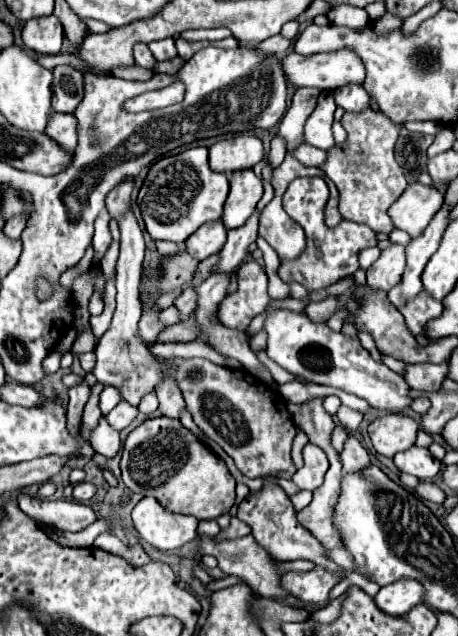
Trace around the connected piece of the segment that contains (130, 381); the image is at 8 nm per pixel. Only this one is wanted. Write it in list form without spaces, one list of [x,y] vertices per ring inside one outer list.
[[[128,212],[120,222],[120,258],[118,258],[118,266],[116,266],[116,312],[112,318],[112,326],[108,328],[108,332],[98,340],[98,362],[92,370],[92,374],[98,378],[98,382],[102,382],[104,386],[116,386],[122,390],[124,400],[128,400],[132,406],[138,406],[142,394],[154,390],[154,386],[158,384],[166,362],[154,360],[154,356],[150,356],[148,352],[148,344],[136,338],[136,328],[138,328],[138,320],[142,316],[142,302],[140,302],[140,278],[142,278],[142,262],[144,262],[144,238],[142,238],[142,230],[134,218],[132,212]]]

